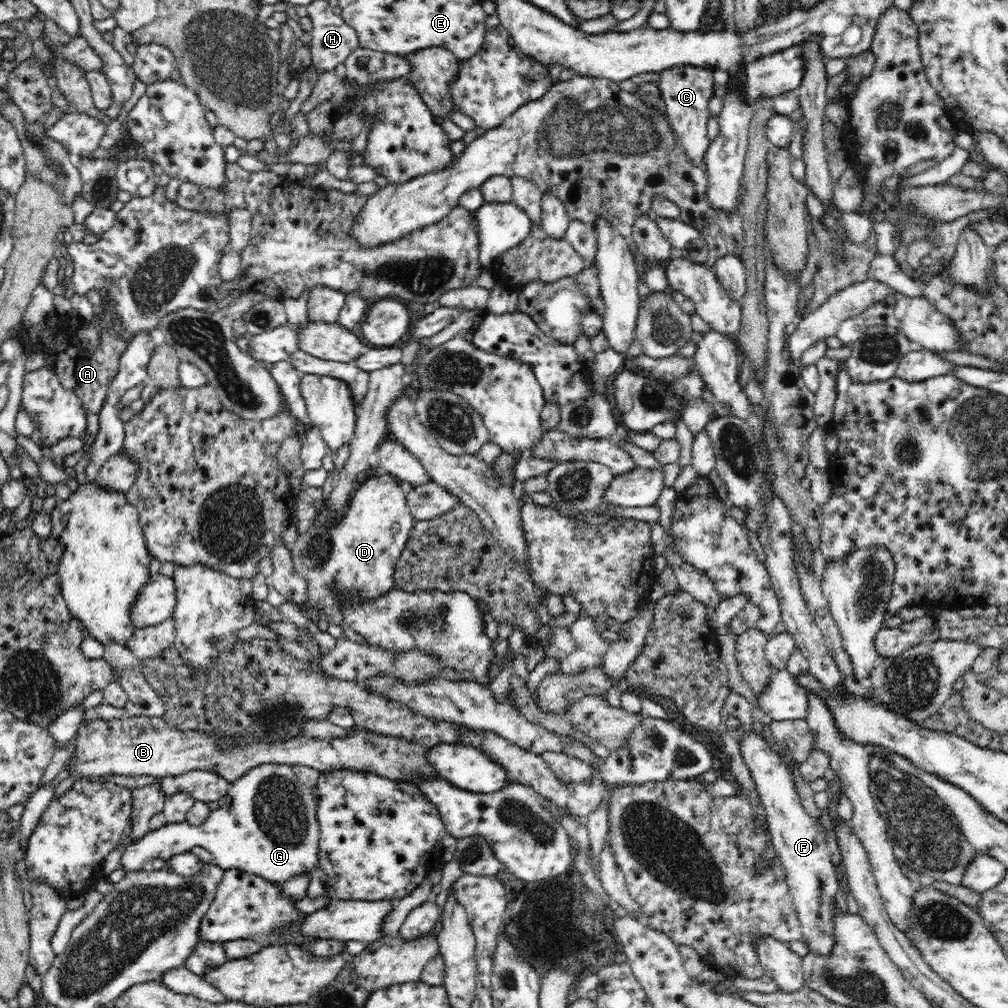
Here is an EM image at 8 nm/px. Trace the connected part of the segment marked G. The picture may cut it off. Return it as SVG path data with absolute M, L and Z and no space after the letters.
M261 764L256 768L252 768L246 774L243 774L238 780L231 783L228 792L226 793L226 804L223 807L219 807L216 810L210 812L209 817L201 825L190 825L184 821L181 823L167 823L162 827L153 831L148 831L139 841L128 844L124 850L122 860L120 862L122 868L126 868L128 871L147 869L150 866L151 860L154 858L162 858L164 861L168 861L169 858L176 856L177 854L184 854L188 852L192 846L199 846L206 850L207 854L212 858L212 863L218 865L224 870L238 869L244 872L258 875L262 879L272 883L272 885L282 886L283 882L286 882L289 878L306 875L311 877L312 872L318 868L319 864L319 822L317 821L317 802L313 795L313 789L308 788L304 783L300 782L300 779L296 776L293 768L290 765L285 764Z

